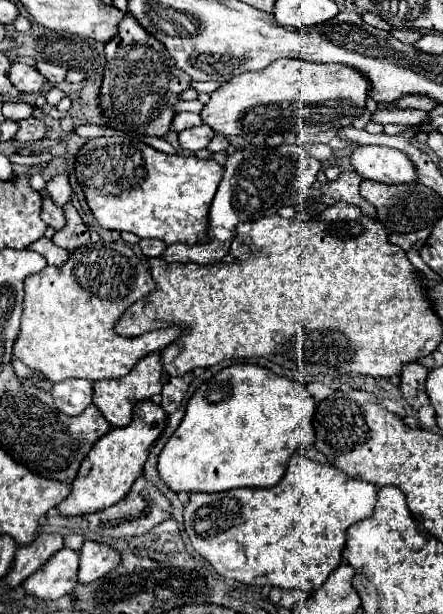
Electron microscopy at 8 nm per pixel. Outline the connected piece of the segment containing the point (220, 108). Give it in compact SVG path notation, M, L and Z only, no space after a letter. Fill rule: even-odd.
M278 59L256 73L242 73L210 95L210 101L204 105L200 117L206 125L210 125L216 133L222 135L288 135L288 133L322 133L322 131L338 131L342 127L352 127L354 119L366 111L366 99L370 97L368 79L360 75L360 71L352 71L352 67L344 67L340 63L308 63L302 59Z

